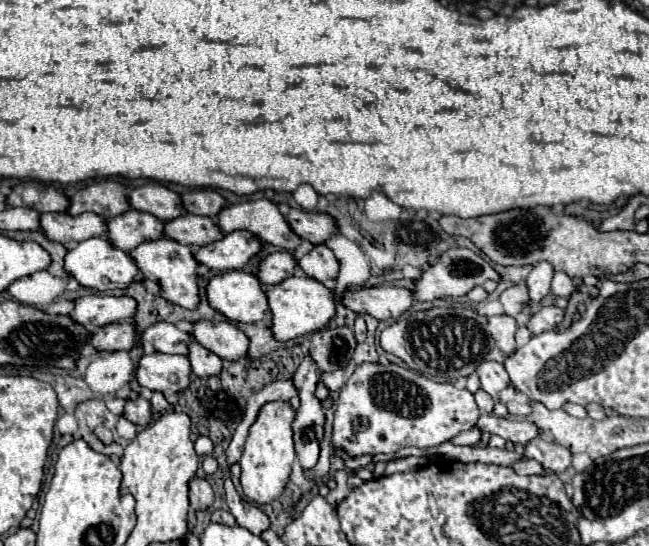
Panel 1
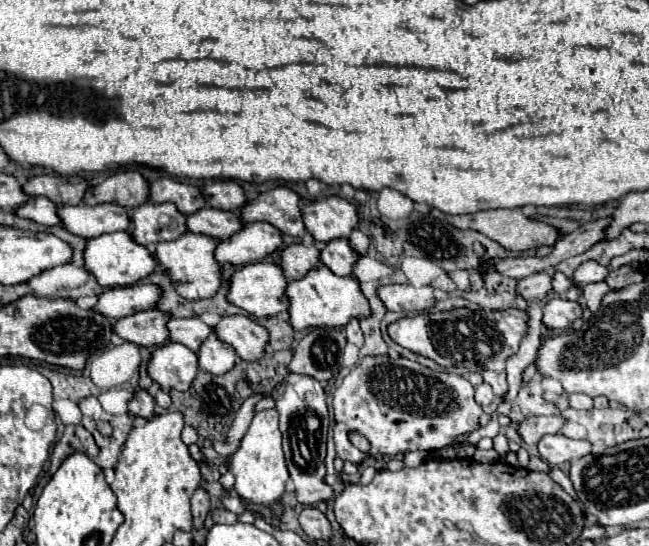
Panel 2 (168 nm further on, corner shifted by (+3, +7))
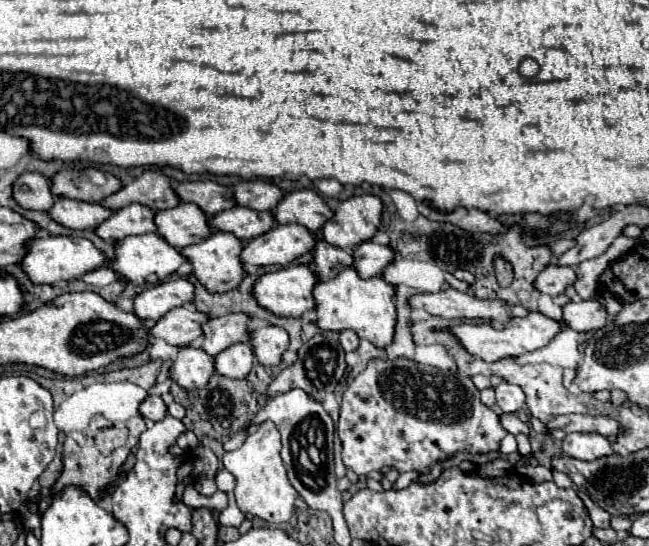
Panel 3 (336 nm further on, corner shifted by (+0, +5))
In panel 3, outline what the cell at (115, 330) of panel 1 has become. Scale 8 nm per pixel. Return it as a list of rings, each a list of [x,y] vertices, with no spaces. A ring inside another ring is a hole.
[[[182,305],[182,307],[174,307],[164,317],[160,317],[148,331],[152,337],[164,339],[170,345],[184,347],[202,337],[200,325],[204,321],[208,321],[204,313],[188,309],[188,305]]]

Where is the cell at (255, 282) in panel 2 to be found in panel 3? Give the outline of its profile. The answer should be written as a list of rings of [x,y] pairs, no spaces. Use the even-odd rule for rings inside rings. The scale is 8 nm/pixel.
[[[290,265],[258,277],[252,297],[276,317],[300,317],[304,311],[314,309],[314,283],[316,275],[306,265]]]

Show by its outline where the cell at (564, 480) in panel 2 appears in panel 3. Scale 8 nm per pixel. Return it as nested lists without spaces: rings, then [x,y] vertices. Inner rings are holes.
[[[578,491],[578,495],[580,495],[580,499],[584,501],[584,505],[586,505],[586,509],[588,509],[588,515],[590,515],[592,523],[594,523],[594,527],[602,527],[602,529],[606,529],[608,523],[610,523],[610,515],[608,515],[604,509],[600,509],[598,505],[594,505],[592,499],[590,499],[584,491]]]

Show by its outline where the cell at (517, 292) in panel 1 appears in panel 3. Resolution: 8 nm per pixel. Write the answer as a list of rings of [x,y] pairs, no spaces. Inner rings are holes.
[[[548,265],[534,281],[536,291],[546,293],[550,297],[556,297],[560,293],[564,293],[564,289],[568,285],[572,285],[576,281],[576,273],[572,267],[556,267],[556,265]]]

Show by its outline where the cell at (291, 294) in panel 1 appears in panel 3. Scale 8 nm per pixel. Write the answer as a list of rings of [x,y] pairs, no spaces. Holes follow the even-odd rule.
[[[348,267],[348,271],[340,271],[336,279],[318,281],[314,285],[314,311],[316,311],[316,325],[320,329],[330,331],[344,331],[352,329],[360,339],[367,339],[377,347],[384,347],[392,343],[396,311],[394,311],[394,285],[386,283],[382,277],[360,279],[358,273]]]

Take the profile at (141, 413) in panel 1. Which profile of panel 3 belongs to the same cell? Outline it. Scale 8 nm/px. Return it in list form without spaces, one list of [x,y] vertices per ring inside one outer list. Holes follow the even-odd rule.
[[[148,395],[144,399],[144,403],[140,405],[140,415],[150,421],[162,421],[168,413],[166,413],[164,401],[158,395]]]

